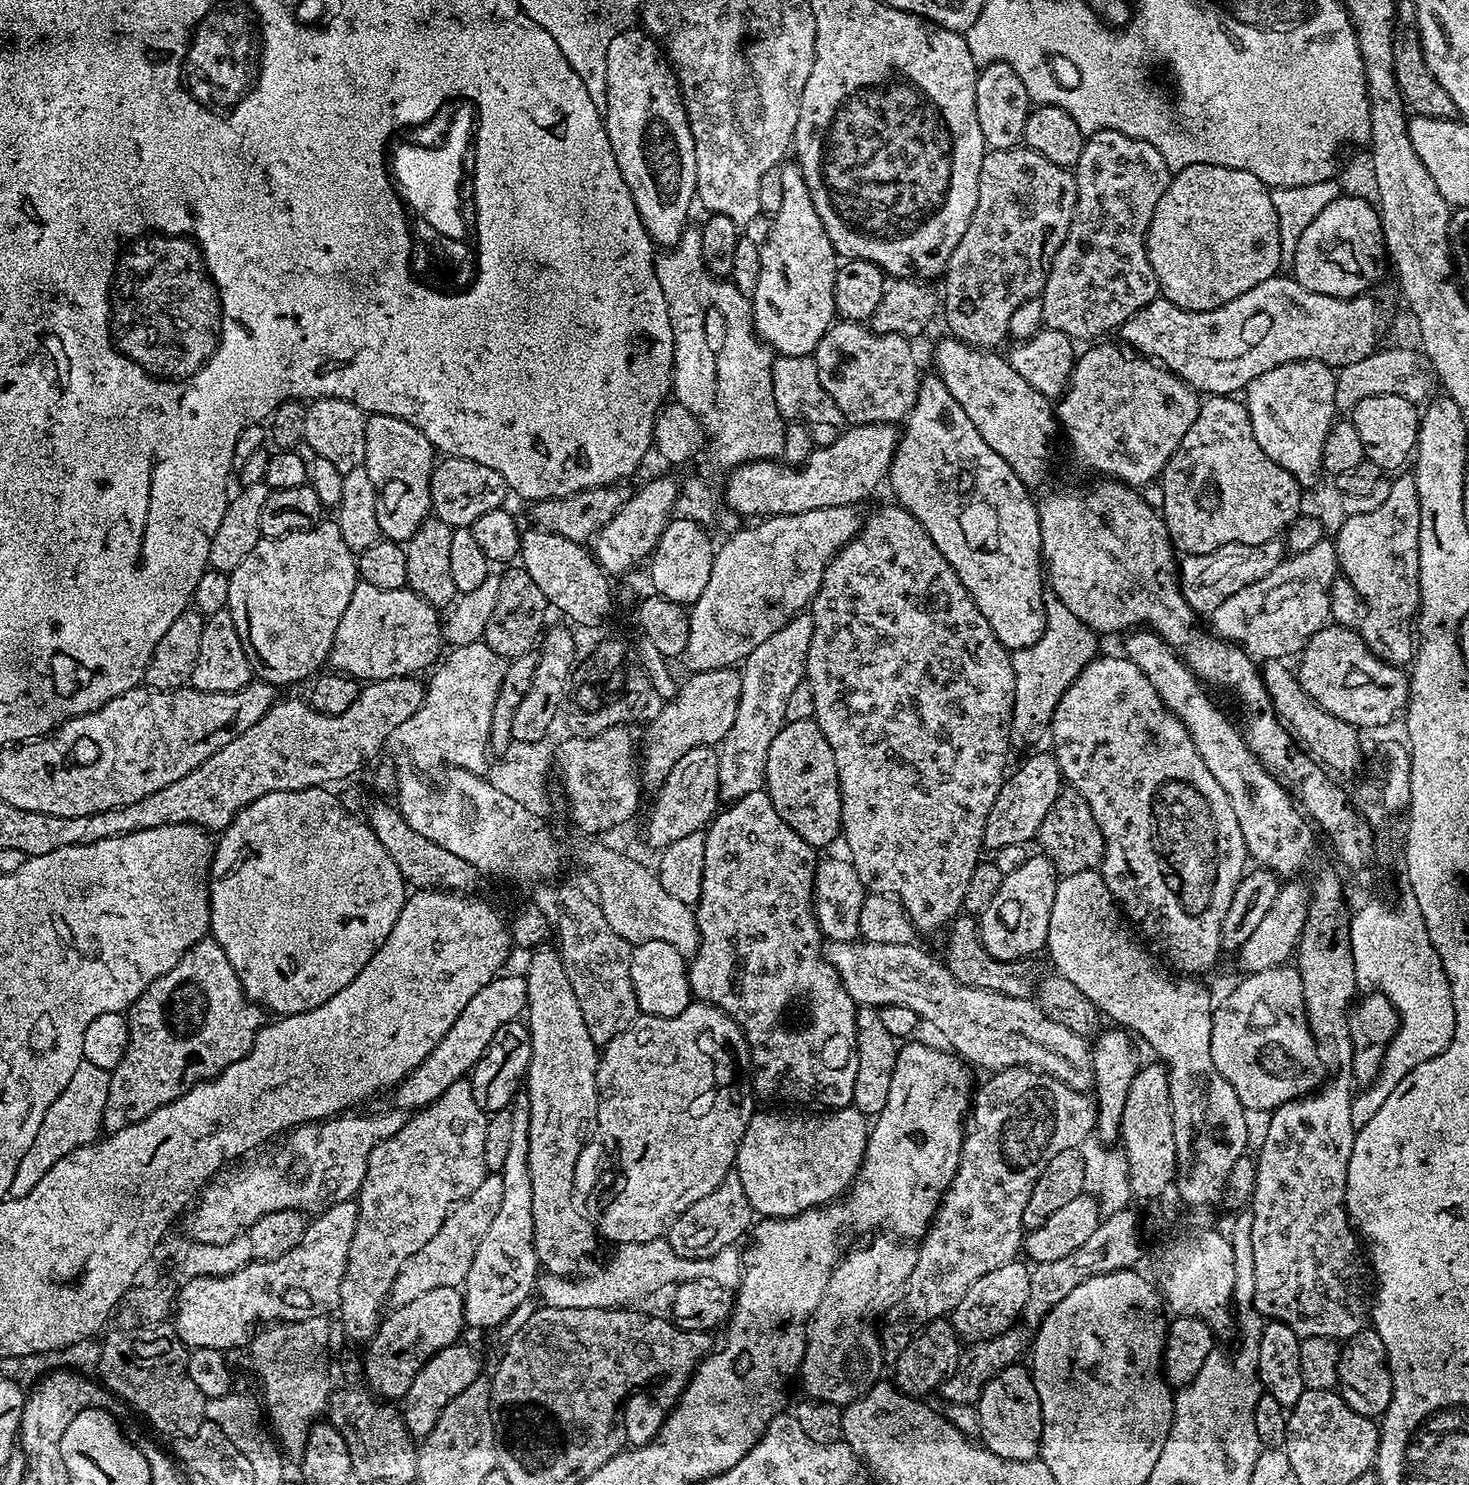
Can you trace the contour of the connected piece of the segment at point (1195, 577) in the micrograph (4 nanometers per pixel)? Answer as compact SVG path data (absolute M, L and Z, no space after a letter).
M1279 539L1267 540L1261 544L1227 544L1210 554L1185 555L1178 564L1180 592L1197 614L1211 614L1230 594L1238 594L1242 586L1250 586L1258 578L1266 578L1274 566L1285 559L1286 548Z

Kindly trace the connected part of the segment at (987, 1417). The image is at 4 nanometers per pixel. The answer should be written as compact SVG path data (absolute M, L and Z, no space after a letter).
M1014 1363L1002 1369L988 1383L978 1401L980 1409L980 1435L985 1448L1003 1460L1034 1460L1040 1451L1042 1410L1038 1390L1034 1390L1032 1373L1027 1367Z

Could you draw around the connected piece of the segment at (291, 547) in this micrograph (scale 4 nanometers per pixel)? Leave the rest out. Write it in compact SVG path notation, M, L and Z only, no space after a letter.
M321 522L314 525L310 530L291 532L285 536L277 536L275 538L262 538L256 543L254 550L250 550L250 554L246 554L246 558L242 558L242 562L238 562L236 569L227 573L227 575L229 580L229 598L226 610L230 614L230 618L234 620L234 630L238 632L238 638L242 640L242 650L246 650L246 658L250 662L253 673L263 680L265 684L275 684L277 686L296 684L299 680L304 679L307 681L313 674L319 673L321 671L320 663L323 660L325 663L329 659L332 643L336 640L338 622L342 622L342 614L346 614L346 606L350 606L350 594L354 594L358 583L356 556L343 542L342 531L339 530L338 524L336 522L330 522L330 524Z

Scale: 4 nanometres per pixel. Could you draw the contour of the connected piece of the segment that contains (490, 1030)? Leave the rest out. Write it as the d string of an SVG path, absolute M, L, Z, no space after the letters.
M497 975L495 980L482 986L482 990L478 990L478 994L470 998L470 1002L466 1002L466 1010L462 1010L442 1042L438 1042L432 1053L404 1081L396 1085L394 1095L397 1109L419 1110L442 1098L442 1094L446 1094L446 1090L450 1090L454 1082L465 1079L471 1073L472 1067L482 1058L486 1046L490 1046L490 1038L494 1038L498 1026L517 1019L527 1009L527 979L523 975L504 975Z

